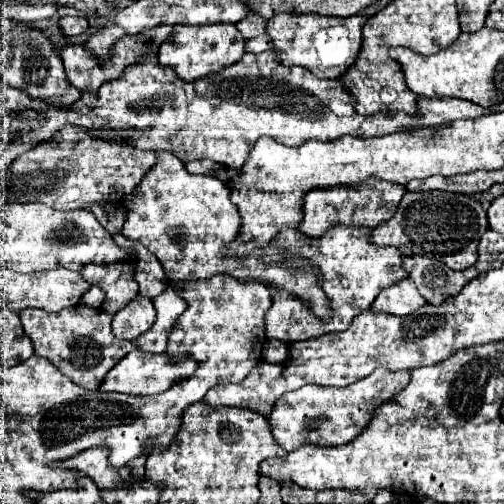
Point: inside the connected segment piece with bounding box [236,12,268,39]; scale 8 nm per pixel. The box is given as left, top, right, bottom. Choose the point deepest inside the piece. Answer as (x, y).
(253, 22)

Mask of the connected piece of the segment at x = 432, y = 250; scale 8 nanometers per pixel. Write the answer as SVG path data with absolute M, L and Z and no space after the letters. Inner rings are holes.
M443 190L405 192L397 212L383 226L375 228L371 240L377 246L397 246L405 256L429 256L453 270L465 270L477 260L477 242L489 230L485 208L465 194Z

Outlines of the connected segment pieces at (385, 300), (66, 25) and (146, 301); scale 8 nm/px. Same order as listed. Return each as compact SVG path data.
M405 278L397 284L381 290L379 296L375 298L371 310L395 314L395 316L405 316L405 314L419 310L423 304L427 304L427 300L419 294L419 290L411 282L411 278Z
M65 16L59 20L59 28L65 36L79 36L89 30L89 20L83 16Z
M135 296L123 310L113 316L113 332L117 338L135 340L147 332L155 322L155 308L151 298Z

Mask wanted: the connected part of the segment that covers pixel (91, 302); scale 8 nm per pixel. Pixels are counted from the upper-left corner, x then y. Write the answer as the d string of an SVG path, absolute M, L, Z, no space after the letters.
M91 286L85 294L83 294L83 298L81 298L81 304L85 304L85 306L91 306L91 308L99 308L101 306L101 302L103 302L103 298L105 298L105 294L103 294L103 290L101 288L95 288L95 286Z

